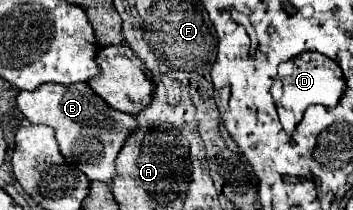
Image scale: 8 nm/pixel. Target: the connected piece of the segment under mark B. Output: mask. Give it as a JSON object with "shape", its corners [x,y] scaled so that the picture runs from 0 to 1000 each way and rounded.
{"shape":[[[130,395],[102,433],[57,433],[45,462],[45,500],[85,586],[142,595],[159,633],[159,671],[181,757],[198,786],[221,795],[261,862],[317,862],[317,833],[329,824],[323,757],[340,729],[357,643],[368,643],[391,605],[380,557],[300,510],[300,490],[272,443],[249,433],[244,395]]]}

